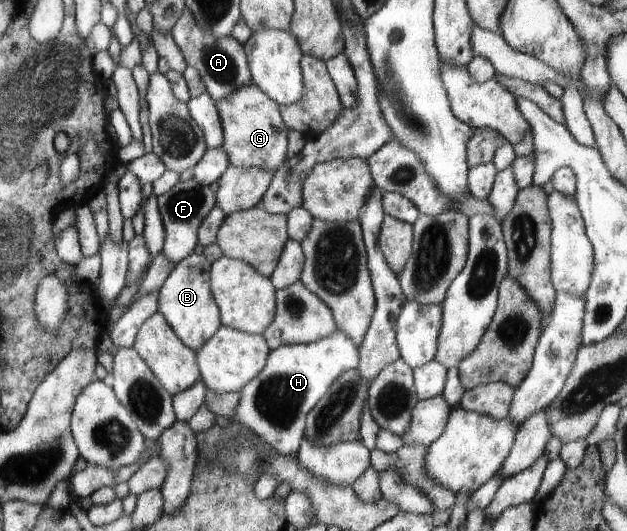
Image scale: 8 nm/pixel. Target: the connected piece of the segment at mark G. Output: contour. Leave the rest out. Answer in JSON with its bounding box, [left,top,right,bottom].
[214,82,289,173]

